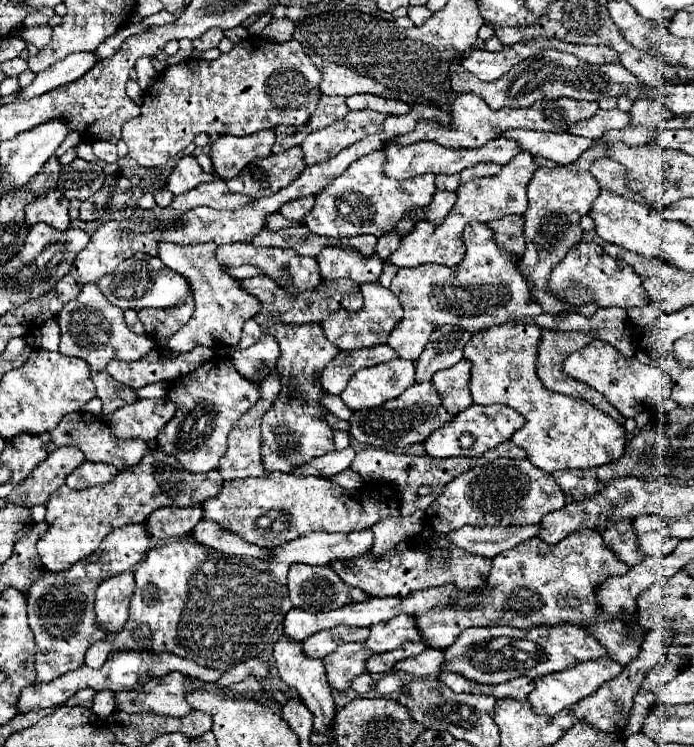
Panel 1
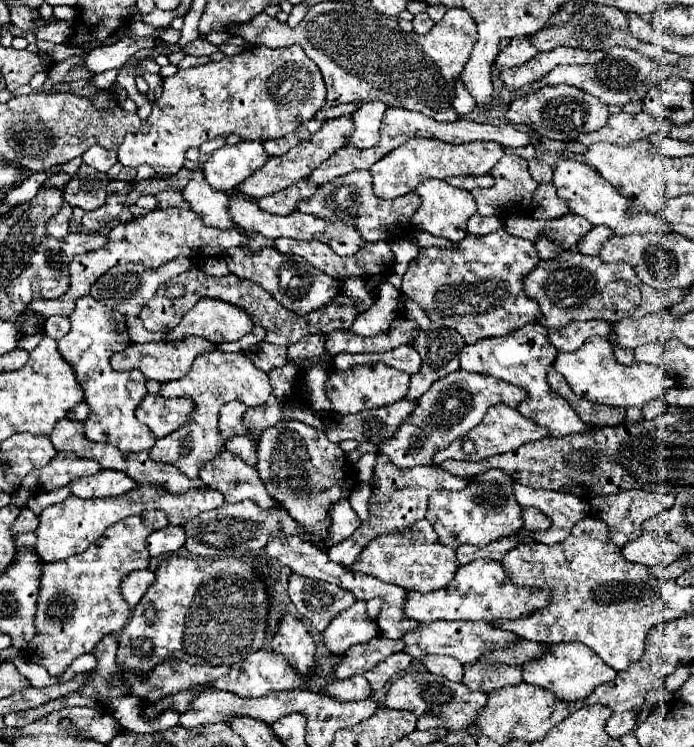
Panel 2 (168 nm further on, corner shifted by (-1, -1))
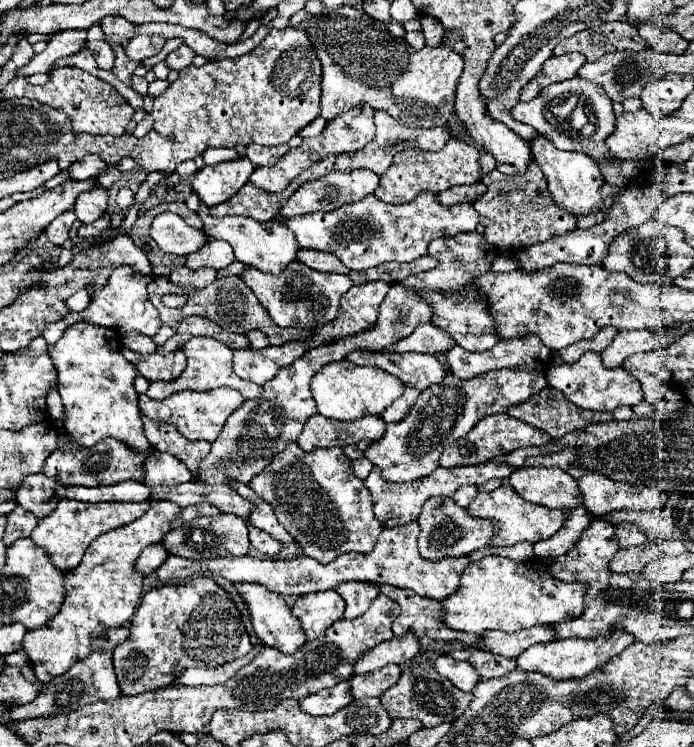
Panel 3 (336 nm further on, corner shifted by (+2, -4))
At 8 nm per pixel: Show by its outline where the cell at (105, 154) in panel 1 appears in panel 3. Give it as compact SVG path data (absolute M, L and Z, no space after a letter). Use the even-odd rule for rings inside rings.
M86 155L84 159L80 159L78 163L72 163L70 167L70 179L92 179L92 177L98 177L100 173L106 173L108 171L108 165L98 159L98 155Z

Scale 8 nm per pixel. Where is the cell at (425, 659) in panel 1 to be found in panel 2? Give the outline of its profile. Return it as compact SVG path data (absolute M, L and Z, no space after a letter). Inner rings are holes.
M425 656L421 662L425 664L425 668L429 672L445 676L447 680L453 680L453 682L461 682L463 680L465 666L461 666L459 660L453 660L449 656Z

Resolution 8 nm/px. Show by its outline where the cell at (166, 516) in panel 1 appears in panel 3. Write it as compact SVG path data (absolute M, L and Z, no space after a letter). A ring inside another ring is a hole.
M154 543L150 547L146 547L146 551L142 551L142 555L138 557L138 569L148 575L152 571L156 571L168 557L168 551L164 549L162 543Z

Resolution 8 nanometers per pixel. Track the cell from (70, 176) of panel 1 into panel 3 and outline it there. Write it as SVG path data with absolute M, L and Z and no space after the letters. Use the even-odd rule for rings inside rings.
M94 185L90 191L84 191L82 195L78 195L74 203L74 213L82 223L92 223L106 211L106 203L108 203L106 189L100 185Z

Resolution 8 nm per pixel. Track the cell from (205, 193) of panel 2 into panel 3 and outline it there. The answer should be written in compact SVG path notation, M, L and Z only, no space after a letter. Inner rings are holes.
M200 203L198 217L202 219L204 233L208 237L222 239L222 241L228 241L232 245L236 261L254 265L256 269L260 269L264 273L278 273L278 271L282 271L290 261L296 259L296 251L300 249L296 239L294 239L294 235L290 235L290 231L286 231L286 227L282 227L280 223L276 223L274 227L266 227L266 225L260 225L258 221L254 221L250 217L242 217L242 215L214 217L210 213L210 207L204 205L204 203Z

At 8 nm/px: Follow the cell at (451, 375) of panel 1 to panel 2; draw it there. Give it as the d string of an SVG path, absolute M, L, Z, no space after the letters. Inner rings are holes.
M465 370L451 372L449 376L443 376L441 380L431 384L429 392L425 392L425 396L419 398L417 408L411 412L409 420L405 420L405 424L401 424L401 428L397 430L397 436L391 436L389 440L379 444L379 452L387 454L391 462L399 468L431 464L433 454L441 448L447 448L453 440L463 438L469 430L473 430L485 416L487 408L491 408L493 404L517 408L517 404L521 404L525 396L527 394L523 388L505 384L503 380L497 380L493 376L469 374Z

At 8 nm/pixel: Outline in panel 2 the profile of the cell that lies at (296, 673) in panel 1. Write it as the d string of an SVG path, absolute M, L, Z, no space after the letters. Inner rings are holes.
M283 612L279 628L271 640L271 648L287 658L287 662L299 672L309 674L315 668L315 642L303 620L289 612Z

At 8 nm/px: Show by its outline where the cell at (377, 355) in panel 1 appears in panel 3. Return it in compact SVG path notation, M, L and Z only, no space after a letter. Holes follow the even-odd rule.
M352 351L346 359L356 365L380 367L380 369L396 375L404 385L418 387L420 391L424 391L432 383L440 383L446 377L442 365L436 359L432 359L432 355L424 355L424 353Z

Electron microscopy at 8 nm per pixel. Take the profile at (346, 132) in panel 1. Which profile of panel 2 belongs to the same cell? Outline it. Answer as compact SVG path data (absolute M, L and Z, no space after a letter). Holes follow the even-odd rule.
M367 102L357 108L353 114L353 124L355 132L353 138L349 140L349 146L357 148L373 148L379 144L379 128L383 122L387 106L381 102Z

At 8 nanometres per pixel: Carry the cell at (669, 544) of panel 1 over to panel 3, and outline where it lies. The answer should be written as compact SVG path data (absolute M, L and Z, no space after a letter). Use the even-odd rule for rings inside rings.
M644 543L628 549L618 549L614 559L610 561L610 569L614 573L630 573L630 571L642 571L646 563L656 559L660 555L660 549L654 543Z

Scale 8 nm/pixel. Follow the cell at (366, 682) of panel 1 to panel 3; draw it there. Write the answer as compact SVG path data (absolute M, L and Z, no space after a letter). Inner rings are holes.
M342 681L342 683L336 683L334 687L308 695L306 699L300 701L300 707L308 715L334 715L336 711L340 711L350 703L352 703L350 681Z

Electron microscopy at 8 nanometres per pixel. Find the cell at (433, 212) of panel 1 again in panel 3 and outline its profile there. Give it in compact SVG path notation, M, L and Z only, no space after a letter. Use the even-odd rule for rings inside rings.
M422 191L416 199L402 205L388 205L374 195L358 203L348 203L332 213L308 213L296 217L278 215L274 221L288 227L298 245L304 249L328 251L336 255L348 269L364 271L386 261L414 261L426 255L432 239L454 237L462 231L474 231L478 213L472 203L456 203L446 207L430 191Z

